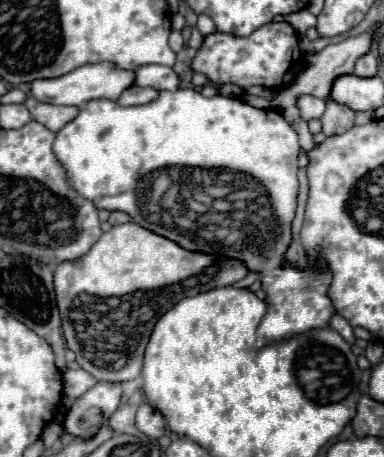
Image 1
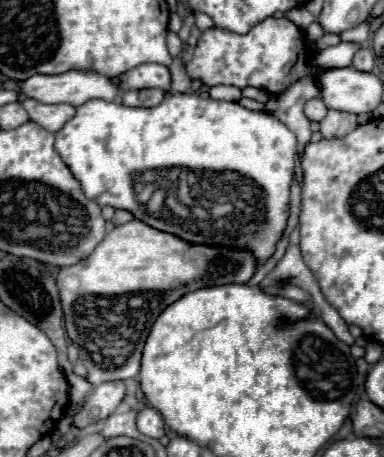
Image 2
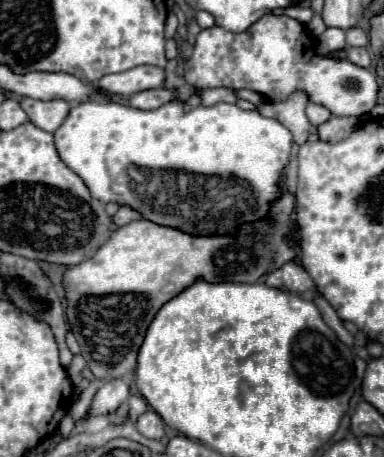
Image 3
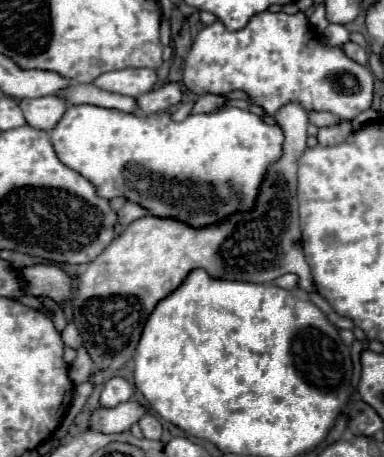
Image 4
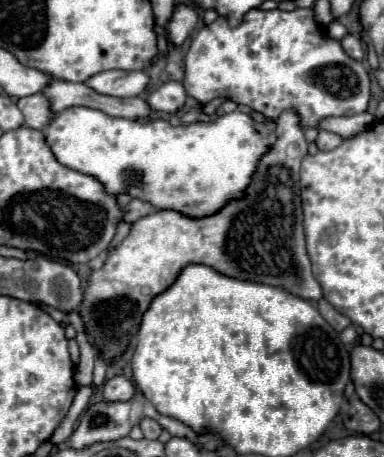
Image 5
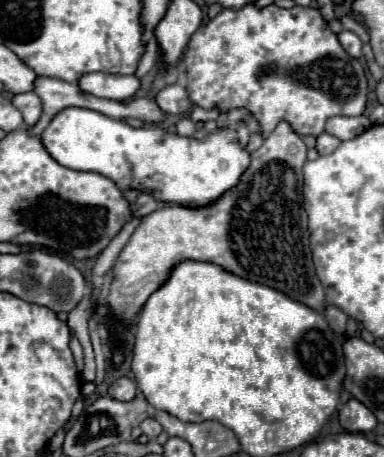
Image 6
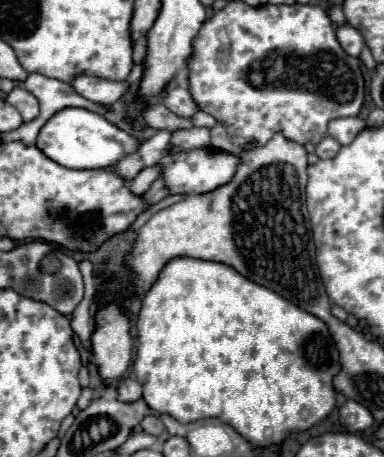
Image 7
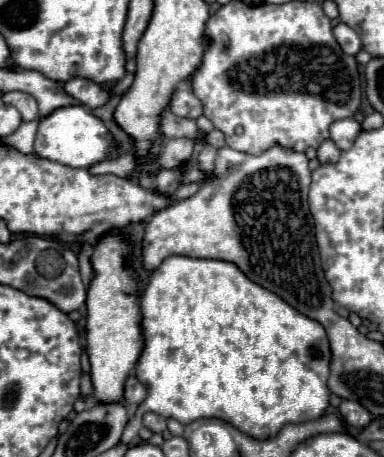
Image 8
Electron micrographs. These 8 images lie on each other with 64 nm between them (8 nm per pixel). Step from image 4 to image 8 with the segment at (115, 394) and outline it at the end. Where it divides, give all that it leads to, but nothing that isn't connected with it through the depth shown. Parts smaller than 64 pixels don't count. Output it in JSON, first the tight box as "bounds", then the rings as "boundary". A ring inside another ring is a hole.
{"bounds":[124,376,146,406],"boundary":[[[130,376],[124,384],[124,402],[138,406],[144,398],[146,398],[146,388],[134,376]]]}

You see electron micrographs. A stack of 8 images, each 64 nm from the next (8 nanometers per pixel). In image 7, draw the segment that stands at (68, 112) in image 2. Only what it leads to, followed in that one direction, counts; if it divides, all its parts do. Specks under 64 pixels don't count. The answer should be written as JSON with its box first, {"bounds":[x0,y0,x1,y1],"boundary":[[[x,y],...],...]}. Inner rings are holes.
{"bounds":[8,88,40,122],"boundary":[[[14,88],[10,94],[8,94],[8,104],[12,104],[14,108],[18,108],[18,112],[22,114],[22,118],[24,118],[24,122],[32,122],[36,116],[38,116],[38,112],[40,112],[40,108],[38,108],[38,100],[28,92],[28,90],[24,90],[24,88]]]}

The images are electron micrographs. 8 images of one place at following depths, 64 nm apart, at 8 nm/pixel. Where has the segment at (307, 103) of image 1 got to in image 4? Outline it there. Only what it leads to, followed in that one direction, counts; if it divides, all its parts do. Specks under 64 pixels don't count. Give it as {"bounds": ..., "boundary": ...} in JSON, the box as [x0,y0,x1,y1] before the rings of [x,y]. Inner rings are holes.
{"bounds":[308,110,338,126],"boundary":[[[310,110],[308,112],[308,120],[314,124],[314,126],[330,126],[330,124],[336,124],[338,118],[334,118],[330,112],[316,112],[316,110]]]}

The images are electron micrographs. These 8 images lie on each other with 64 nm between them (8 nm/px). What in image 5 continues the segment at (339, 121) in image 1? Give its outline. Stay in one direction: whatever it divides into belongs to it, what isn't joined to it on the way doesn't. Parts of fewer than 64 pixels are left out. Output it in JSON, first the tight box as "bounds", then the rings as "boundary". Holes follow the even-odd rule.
{"bounds":[316,130,344,150],"boundary":[[[320,130],[318,138],[316,138],[316,144],[320,150],[332,150],[332,148],[340,146],[342,142],[344,142],[342,136],[336,136],[334,132],[324,132],[324,130]]]}

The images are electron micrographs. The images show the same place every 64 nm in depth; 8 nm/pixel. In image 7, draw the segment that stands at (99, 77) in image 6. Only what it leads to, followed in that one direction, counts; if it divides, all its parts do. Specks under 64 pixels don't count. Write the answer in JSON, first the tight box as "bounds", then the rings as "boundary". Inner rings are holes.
{"bounds":[72,74,130,104],"boundary":[[[82,74],[78,76],[74,82],[72,82],[74,90],[92,100],[92,102],[98,102],[98,104],[114,104],[118,102],[130,88],[130,84],[126,80],[122,82],[116,82],[116,80],[104,80],[104,78],[98,78],[98,76],[88,76],[88,74]]]}

